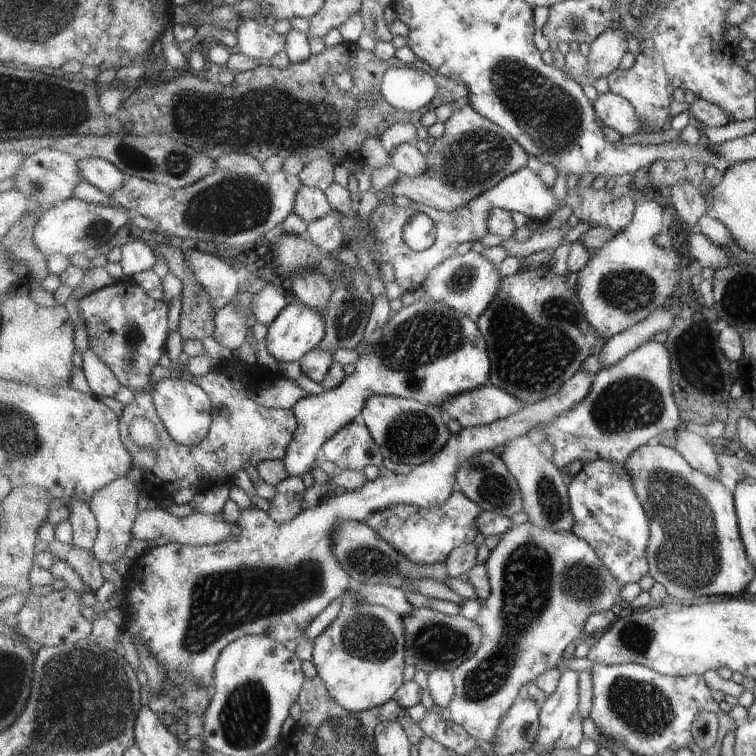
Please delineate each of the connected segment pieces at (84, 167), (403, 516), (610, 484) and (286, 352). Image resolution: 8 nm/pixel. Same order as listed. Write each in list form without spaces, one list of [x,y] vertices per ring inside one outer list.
[[[99,157],[79,159],[79,168],[81,168],[85,181],[90,182],[109,196],[115,190],[123,188],[125,178],[128,177],[115,164]]]
[[[455,491],[447,502],[437,508],[425,508],[415,504],[397,504],[387,510],[375,512],[365,524],[384,536],[389,544],[413,560],[415,564],[431,566],[431,564],[445,564],[449,554],[461,544],[475,542],[479,528],[477,520],[484,510],[478,502],[473,502],[464,492]]]
[[[609,460],[585,463],[568,485],[568,495],[575,518],[574,534],[596,549],[601,562],[613,572],[613,576],[617,576],[617,580],[621,580],[621,584],[639,582],[649,573],[651,520],[624,464]]]
[[[295,299],[287,306],[285,310],[277,316],[275,322],[268,327],[266,344],[268,351],[279,362],[300,361],[303,356],[308,355],[325,338],[326,321],[324,313],[317,308],[309,308],[303,302]]]

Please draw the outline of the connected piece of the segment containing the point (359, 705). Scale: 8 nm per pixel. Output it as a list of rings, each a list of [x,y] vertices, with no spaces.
[[[345,595],[339,604],[341,614],[337,616],[337,620],[314,640],[311,661],[317,669],[319,678],[328,685],[333,700],[349,712],[365,712],[388,703],[405,684],[403,672],[408,665],[405,662],[405,652],[408,648],[405,646],[407,640],[405,640],[404,616],[384,606],[355,604],[353,596]]]

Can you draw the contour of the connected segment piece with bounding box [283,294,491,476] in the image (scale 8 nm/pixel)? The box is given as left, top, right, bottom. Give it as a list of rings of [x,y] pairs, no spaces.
[[[425,294],[423,300],[401,308],[391,316],[389,322],[383,324],[383,336],[377,342],[367,342],[367,350],[360,354],[355,372],[349,375],[341,386],[325,389],[321,396],[309,395],[302,398],[292,408],[298,427],[289,445],[287,458],[283,461],[285,470],[290,476],[303,476],[305,472],[310,472],[315,460],[319,460],[317,456],[320,455],[319,452],[323,452],[325,442],[337,430],[341,430],[341,427],[353,422],[357,416],[362,416],[362,410],[373,394],[415,399],[423,404],[439,407],[463,392],[471,392],[475,388],[491,384],[491,358],[487,350],[489,348],[485,336],[477,328],[477,322],[444,302],[433,300]]]

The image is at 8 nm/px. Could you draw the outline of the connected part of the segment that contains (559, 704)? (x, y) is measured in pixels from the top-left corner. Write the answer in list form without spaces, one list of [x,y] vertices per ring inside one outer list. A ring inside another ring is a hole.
[[[566,669],[562,671],[556,689],[546,697],[540,710],[539,736],[533,749],[548,751],[552,749],[577,749],[585,738],[583,718],[579,714],[579,674],[577,671]]]

